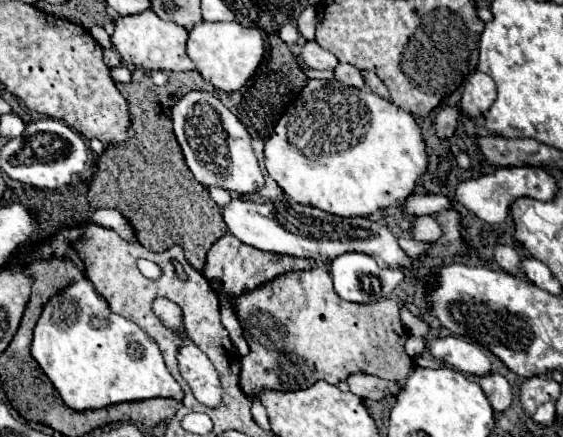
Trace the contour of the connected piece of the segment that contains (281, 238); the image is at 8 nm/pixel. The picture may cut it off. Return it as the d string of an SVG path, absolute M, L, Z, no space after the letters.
M233 198L229 206L223 208L223 220L227 230L237 236L241 242L255 246L259 250L267 250L273 254L289 254L295 258L313 260L317 266L335 260L345 252L363 252L371 256L381 268L403 268L409 270L413 264L417 268L417 260L409 258L405 250L397 244L393 232L377 224L369 218L341 218L319 208L303 206L293 200L277 200L277 202L255 202L249 198Z

